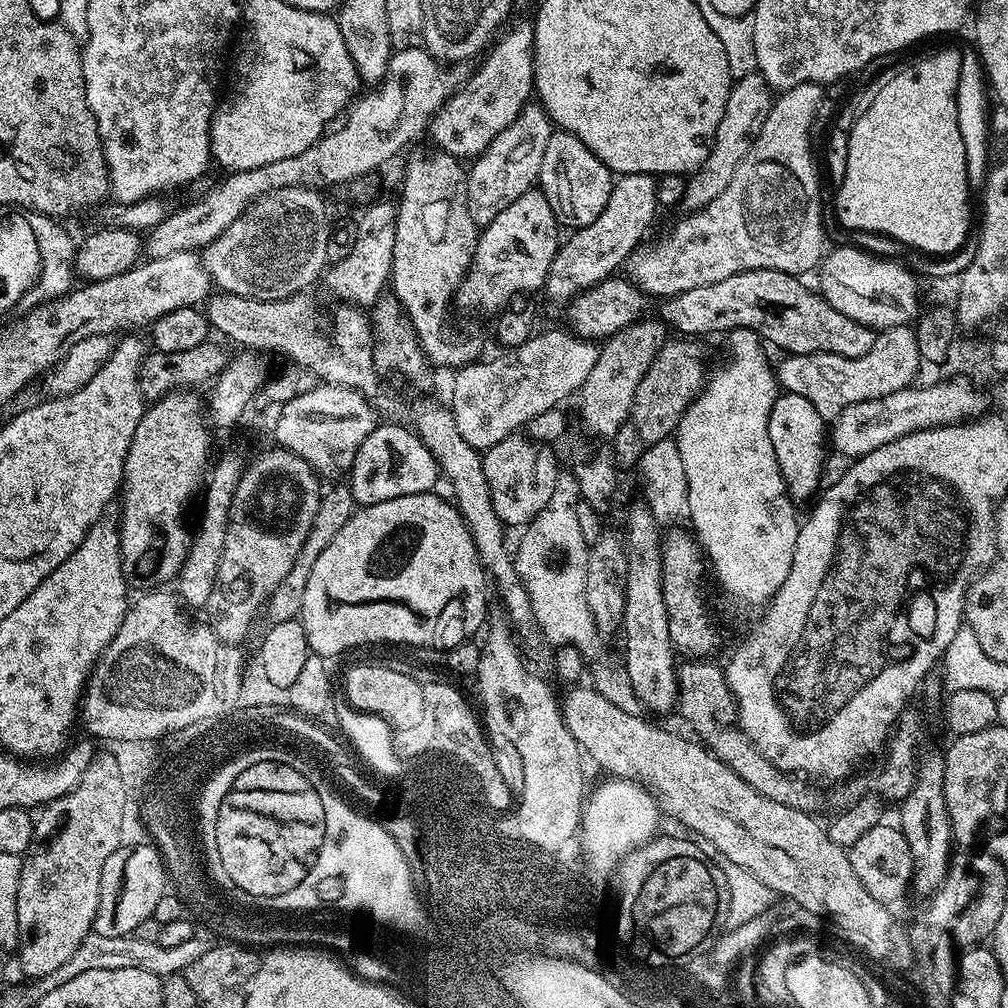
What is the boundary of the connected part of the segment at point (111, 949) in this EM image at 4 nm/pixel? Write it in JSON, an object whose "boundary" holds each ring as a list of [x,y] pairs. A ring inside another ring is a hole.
{"boundary":[[[92,932],[70,954],[68,962],[62,962],[58,970],[39,977],[39,991],[41,993],[54,990],[62,986],[62,982],[70,982],[70,978],[78,978],[78,974],[86,974],[86,970],[150,970],[150,974],[158,977],[178,976],[187,973],[190,962],[198,962],[202,954],[210,947],[209,941],[204,941],[203,935],[197,934],[190,938],[190,942],[182,942],[178,946],[162,946],[158,941],[145,942],[144,939],[131,936],[119,936],[118,938],[106,938],[106,934]]]}

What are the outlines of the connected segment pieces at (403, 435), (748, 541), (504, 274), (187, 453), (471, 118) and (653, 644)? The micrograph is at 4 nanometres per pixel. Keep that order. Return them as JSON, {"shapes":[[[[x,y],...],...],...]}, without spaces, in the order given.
{"shapes":[[[[400,422],[377,423],[373,432],[360,445],[348,471],[348,487],[357,505],[377,504],[390,498],[402,498],[406,494],[431,492],[437,487],[436,479],[439,481],[442,473],[434,454],[426,450],[411,427],[403,426]]],[[[736,328],[734,331],[727,333],[728,340],[728,356],[732,360],[728,360],[716,373],[707,377],[704,385],[704,391],[696,397],[696,401],[688,407],[686,414],[680,419],[677,426],[674,439],[678,446],[678,454],[682,454],[682,470],[686,470],[686,482],[688,483],[688,511],[687,519],[692,519],[690,525],[691,531],[699,542],[707,563],[710,565],[710,572],[716,575],[716,580],[733,596],[736,600],[741,600],[744,604],[760,604],[767,605],[782,586],[782,582],[786,582],[786,574],[790,574],[790,566],[794,562],[794,550],[798,542],[798,534],[800,533],[801,521],[796,520],[796,508],[791,496],[788,494],[788,488],[784,485],[782,478],[782,470],[778,466],[778,458],[774,458],[774,442],[770,442],[770,430],[768,423],[770,422],[770,414],[774,410],[774,402],[778,395],[778,385],[776,383],[776,374],[774,371],[773,361],[768,361],[768,356],[764,353],[766,349],[765,341],[761,340],[759,334],[751,332],[745,328]]],[[[533,190],[510,202],[498,218],[483,225],[476,242],[472,266],[456,291],[454,304],[468,312],[499,314],[519,292],[540,292],[550,274],[551,263],[562,243],[561,225],[543,192]]],[[[177,390],[161,396],[159,400],[145,407],[144,416],[138,422],[138,430],[134,430],[134,438],[130,442],[130,450],[124,463],[122,491],[118,496],[120,553],[125,573],[133,577],[136,575],[148,580],[153,576],[156,580],[175,581],[186,562],[188,551],[192,549],[193,533],[190,531],[190,524],[188,528],[188,507],[191,506],[192,499],[195,496],[197,499],[205,487],[210,461],[213,459],[214,435],[202,411],[201,397],[199,400],[196,394],[192,390]]],[[[524,20],[516,24],[504,37],[501,35],[483,53],[480,65],[468,79],[456,89],[456,93],[436,112],[430,125],[430,136],[437,149],[449,152],[457,158],[475,158],[518,118],[518,114],[528,105],[534,96],[532,66],[534,34],[533,21]]],[[[637,498],[628,508],[628,569],[624,591],[624,668],[622,672],[632,684],[641,709],[668,712],[677,707],[676,670],[678,653],[672,646],[670,622],[662,594],[662,528],[656,523],[650,506]]]]}

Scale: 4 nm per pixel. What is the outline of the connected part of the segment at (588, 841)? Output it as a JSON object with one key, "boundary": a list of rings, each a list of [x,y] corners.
{"boundary":[[[619,778],[605,779],[605,784],[600,784],[596,789],[587,793],[580,813],[578,827],[578,841],[584,849],[582,855],[586,861],[587,871],[595,872],[597,877],[606,877],[619,865],[620,861],[644,845],[647,840],[657,835],[656,827],[660,824],[662,809],[653,793],[645,788],[643,784],[634,780],[621,780]]]}

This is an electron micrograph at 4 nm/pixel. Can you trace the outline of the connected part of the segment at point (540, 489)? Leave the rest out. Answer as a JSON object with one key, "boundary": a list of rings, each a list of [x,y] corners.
{"boundary":[[[513,434],[506,437],[502,442],[483,449],[484,473],[486,474],[486,486],[490,486],[490,498],[494,502],[494,510],[500,521],[506,526],[520,524],[526,526],[537,514],[550,502],[550,494],[554,494],[556,477],[556,456],[547,444],[539,444],[527,434]]]}

